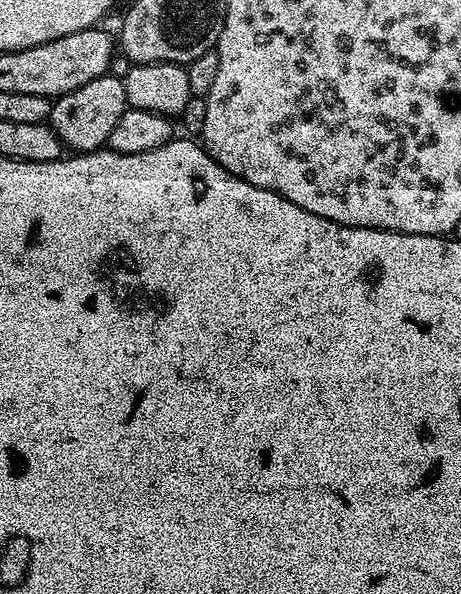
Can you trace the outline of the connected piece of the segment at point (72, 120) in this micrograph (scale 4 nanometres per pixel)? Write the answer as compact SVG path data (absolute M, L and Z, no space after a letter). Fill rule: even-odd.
M114 73L95 78L80 89L59 96L48 117L49 126L57 133L65 148L76 153L99 150L106 142L118 120L116 114L123 114L128 106L123 80Z

